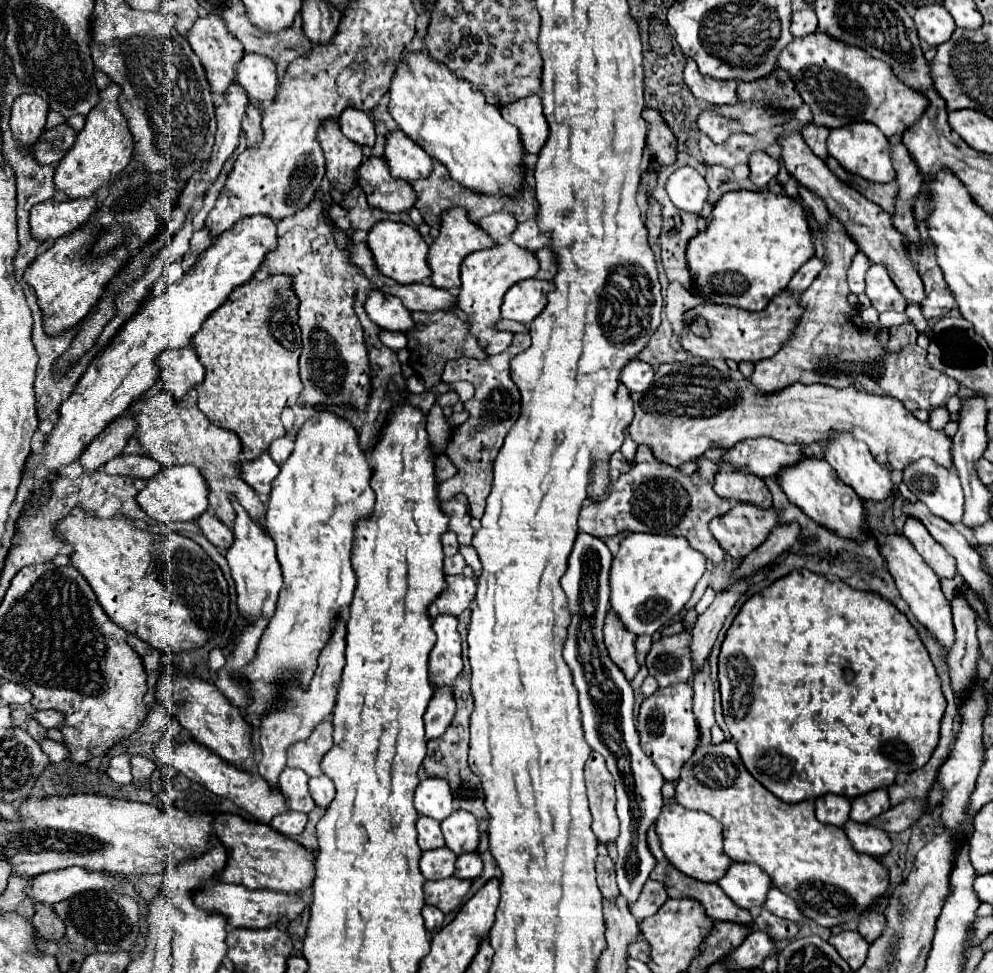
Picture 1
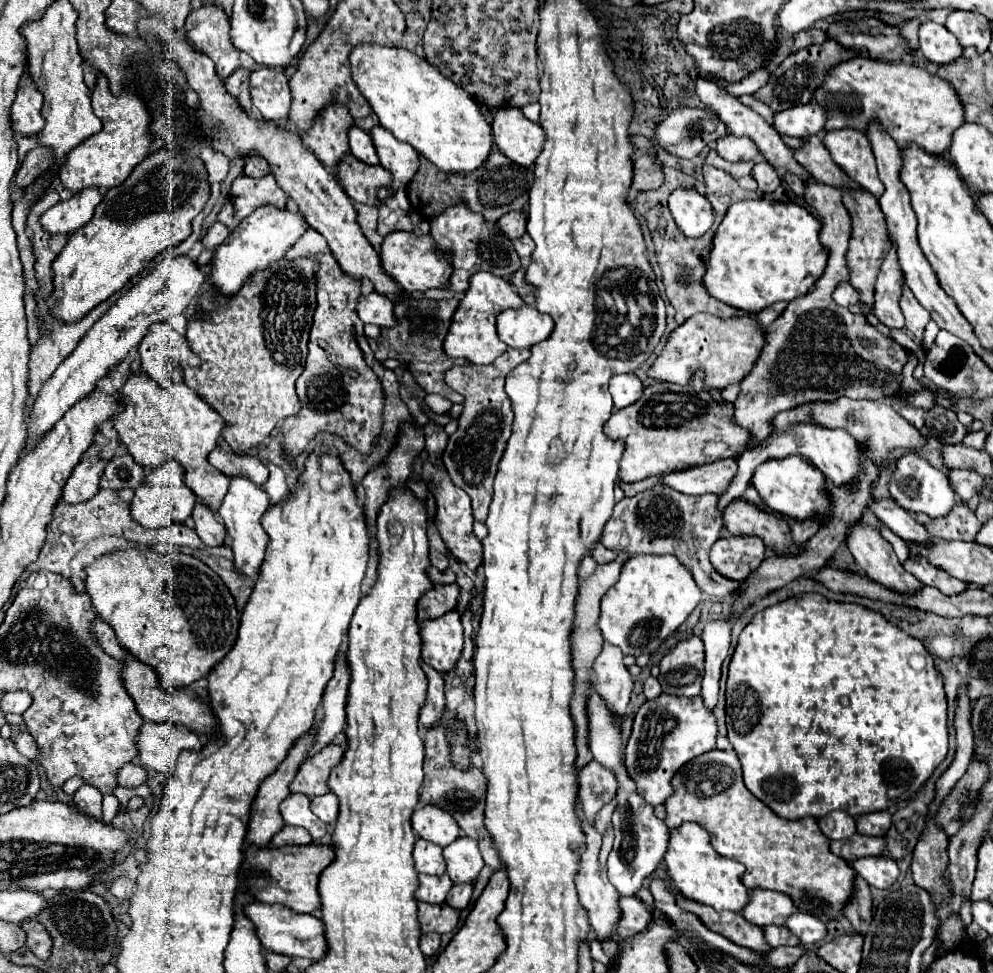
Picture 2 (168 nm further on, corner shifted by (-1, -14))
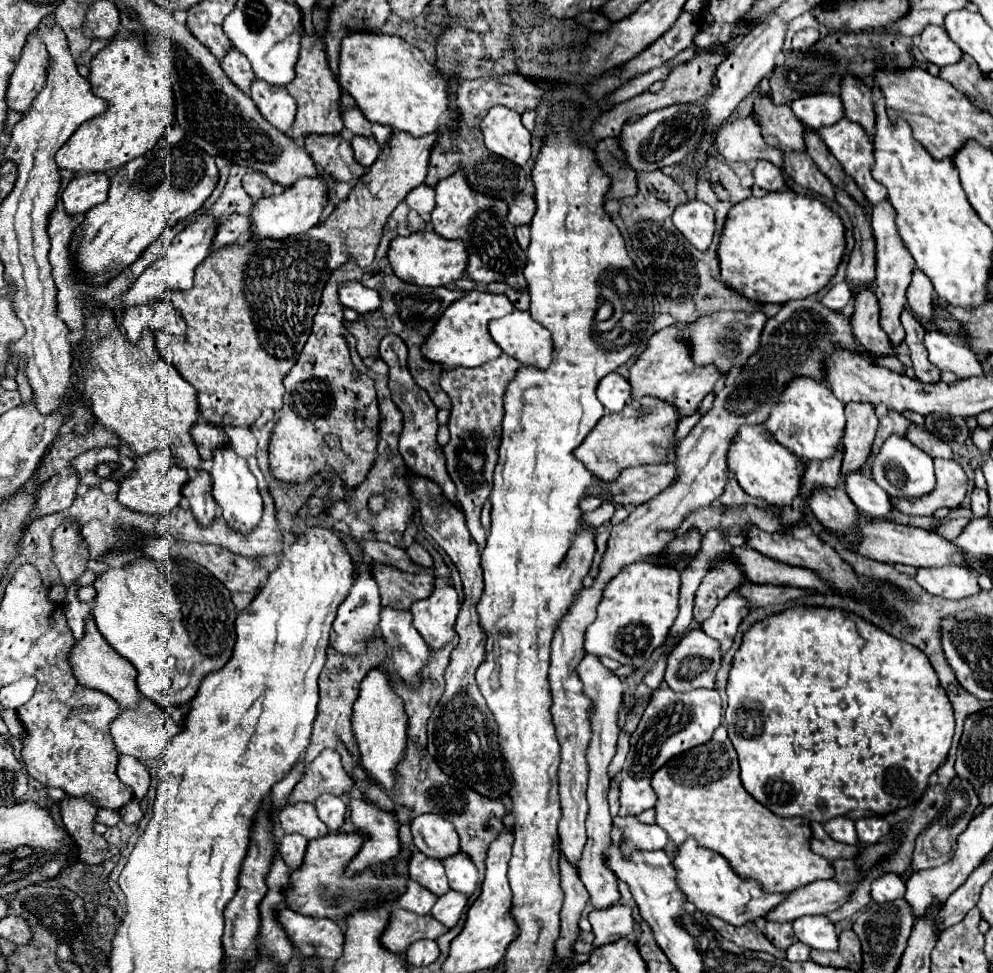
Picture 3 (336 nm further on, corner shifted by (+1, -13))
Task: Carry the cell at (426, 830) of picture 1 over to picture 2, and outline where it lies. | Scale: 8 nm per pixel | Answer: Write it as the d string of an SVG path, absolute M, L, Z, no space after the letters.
M418 838L414 846L414 860L416 860L416 870L422 874L440 876L446 872L446 862L442 856L442 848L438 844L430 844Z

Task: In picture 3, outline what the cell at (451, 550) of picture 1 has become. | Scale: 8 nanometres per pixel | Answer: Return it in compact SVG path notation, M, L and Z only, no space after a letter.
M412 543L412 545L406 549L406 553L408 553L408 557L410 557L412 563L416 563L416 565L420 565L420 567L424 567L424 569L430 569L430 567L432 567L432 557L426 553L426 549L424 549L422 545Z

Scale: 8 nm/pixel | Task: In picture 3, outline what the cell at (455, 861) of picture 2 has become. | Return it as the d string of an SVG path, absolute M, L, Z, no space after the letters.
M466 853L452 855L452 859L444 861L444 867L446 867L448 881L450 881L450 889L464 893L464 895L474 893L478 885L478 871Z

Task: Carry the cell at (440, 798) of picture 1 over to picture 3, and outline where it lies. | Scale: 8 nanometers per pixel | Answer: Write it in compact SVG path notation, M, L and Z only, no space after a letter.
M420 815L412 819L412 837L418 851L432 859L444 861L460 853L460 843L456 829L448 819L440 819L440 815Z

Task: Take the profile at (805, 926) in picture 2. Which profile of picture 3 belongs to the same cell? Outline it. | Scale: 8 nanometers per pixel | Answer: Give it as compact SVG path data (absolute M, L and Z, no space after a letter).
M806 915L796 919L794 923L796 937L820 951L836 951L838 949L838 933L834 923L826 915Z

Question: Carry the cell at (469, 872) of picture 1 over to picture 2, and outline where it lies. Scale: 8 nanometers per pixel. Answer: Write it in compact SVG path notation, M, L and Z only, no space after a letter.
M466 882L466 884L454 884L452 890L448 892L446 902L448 902L450 906L454 906L454 908L464 910L464 908L468 906L468 902L470 902L472 890L474 890L474 884L470 884L470 882Z

